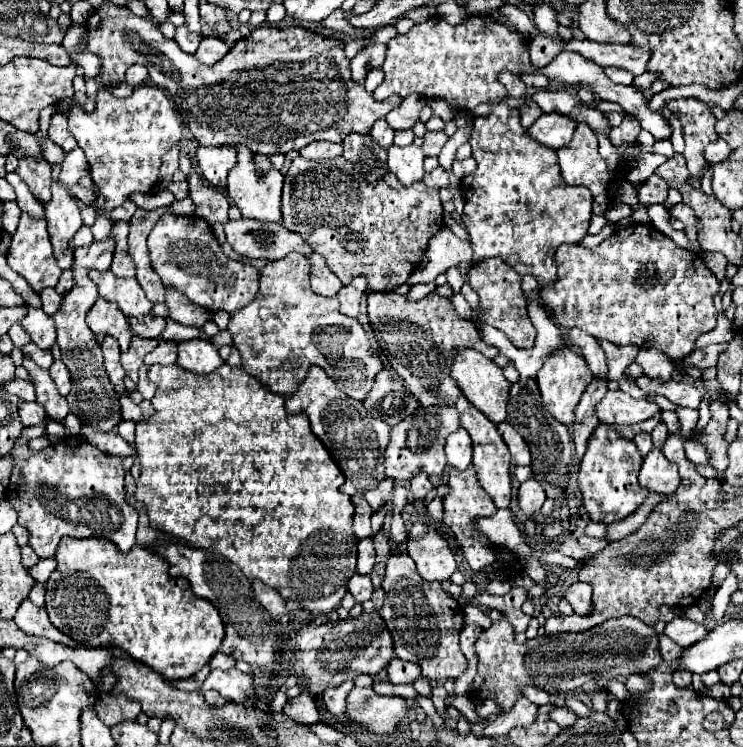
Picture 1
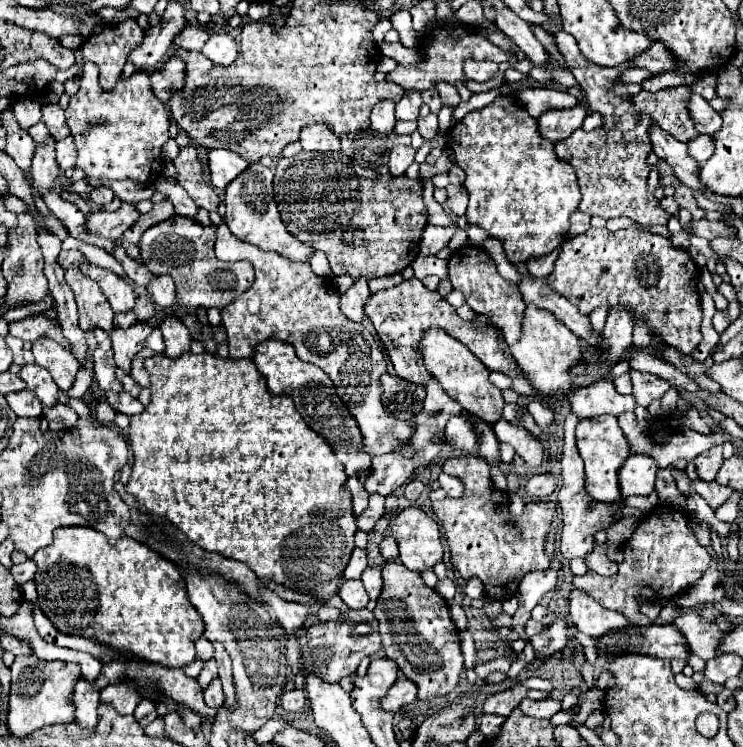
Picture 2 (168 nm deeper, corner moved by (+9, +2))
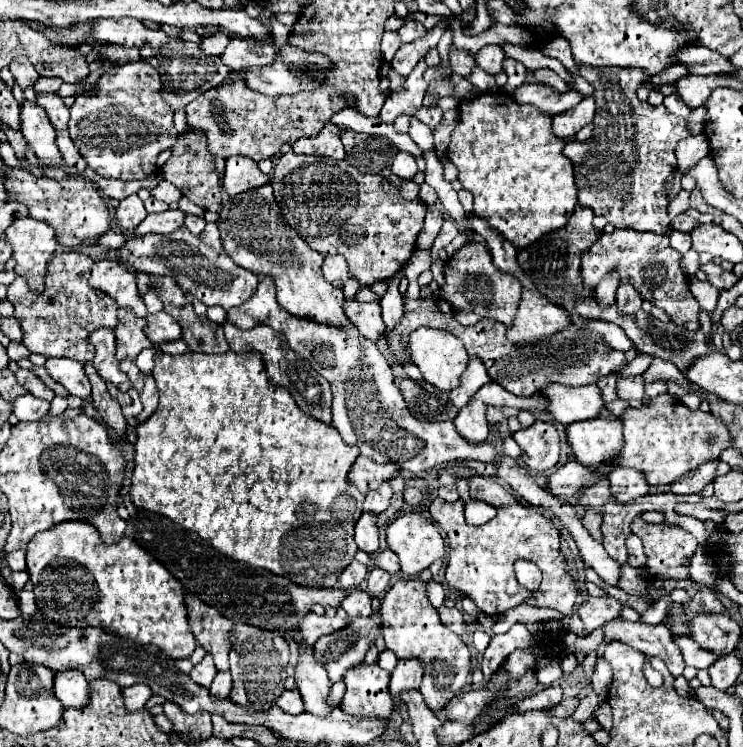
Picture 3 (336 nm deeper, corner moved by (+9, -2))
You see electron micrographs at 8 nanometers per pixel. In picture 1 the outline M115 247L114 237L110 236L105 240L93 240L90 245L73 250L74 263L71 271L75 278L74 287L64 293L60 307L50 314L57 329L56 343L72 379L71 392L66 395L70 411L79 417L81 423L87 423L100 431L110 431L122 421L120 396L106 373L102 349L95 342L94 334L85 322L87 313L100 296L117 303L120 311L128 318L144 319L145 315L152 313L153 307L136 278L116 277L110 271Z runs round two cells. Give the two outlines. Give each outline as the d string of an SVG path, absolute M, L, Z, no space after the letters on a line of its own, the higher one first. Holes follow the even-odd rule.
M107 237L105 240L93 240L92 243L84 248L73 250L74 263L71 267L74 287L64 293L60 307L50 314L51 320L55 325L57 335L57 345L61 349L63 363L69 369L72 379L72 389L66 395L70 411L75 413L81 423L91 425L100 431L110 431L122 421L120 396L117 389L112 385L106 373L102 349L94 340L94 334L85 322L87 313L93 307L95 301L100 297L97 285L88 276L88 271L110 270L111 262L115 251L114 237Z
M91 269L88 271L88 276L92 279L93 283L97 285L97 291L101 297L117 303L120 311L128 318L144 319L145 315L152 313L153 303L147 300L146 293L143 292L143 288L137 282L136 278L124 278L116 277L112 271L97 271Z

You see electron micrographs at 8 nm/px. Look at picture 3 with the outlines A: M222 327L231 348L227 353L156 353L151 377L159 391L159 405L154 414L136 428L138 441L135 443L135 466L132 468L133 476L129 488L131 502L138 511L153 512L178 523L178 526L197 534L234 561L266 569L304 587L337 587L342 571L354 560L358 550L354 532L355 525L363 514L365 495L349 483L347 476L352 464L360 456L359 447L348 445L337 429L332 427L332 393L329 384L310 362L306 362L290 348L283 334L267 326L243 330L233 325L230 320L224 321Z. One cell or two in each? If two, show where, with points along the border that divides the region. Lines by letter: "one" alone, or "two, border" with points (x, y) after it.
A: two, border (231, 350), (256, 350), (272, 383), (283, 386), (307, 414), (331, 424)

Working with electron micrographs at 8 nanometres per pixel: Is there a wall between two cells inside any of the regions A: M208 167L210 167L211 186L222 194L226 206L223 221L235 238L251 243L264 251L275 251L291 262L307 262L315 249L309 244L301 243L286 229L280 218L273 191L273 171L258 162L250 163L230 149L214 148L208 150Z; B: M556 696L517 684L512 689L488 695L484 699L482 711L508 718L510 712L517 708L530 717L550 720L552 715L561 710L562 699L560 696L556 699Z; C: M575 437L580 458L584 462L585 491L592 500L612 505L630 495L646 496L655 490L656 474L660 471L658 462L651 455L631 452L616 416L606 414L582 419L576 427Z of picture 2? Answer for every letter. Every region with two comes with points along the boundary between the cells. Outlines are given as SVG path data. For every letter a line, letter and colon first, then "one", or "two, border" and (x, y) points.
A: two, border (250, 163), (234, 178), (221, 193)
B: two, border (549, 695), (541, 699), (526, 697), (517, 707)
C: two, border (631, 452), (617, 471), (618, 489), (624, 498)

